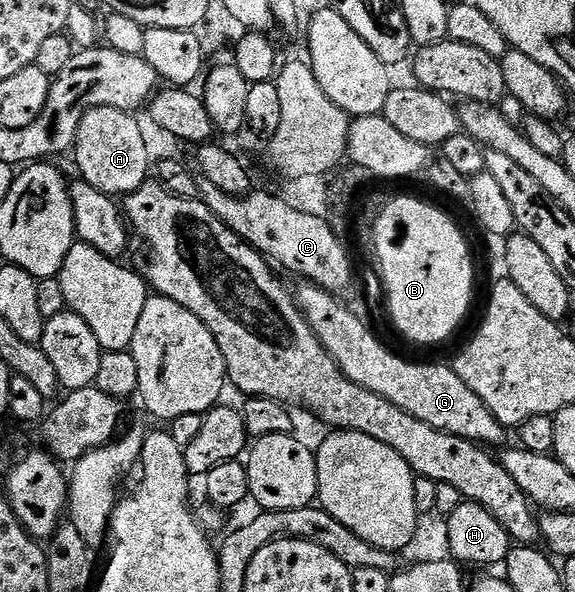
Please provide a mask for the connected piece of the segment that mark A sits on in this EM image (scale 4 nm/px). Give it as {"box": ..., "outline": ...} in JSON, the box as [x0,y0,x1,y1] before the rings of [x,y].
{"box":[72,107,152,197],"outline":[[[94,107],[84,113],[72,148],[73,155],[81,179],[111,197],[125,197],[140,189],[148,181],[146,174],[152,171],[137,118],[129,111],[111,107]]]}

